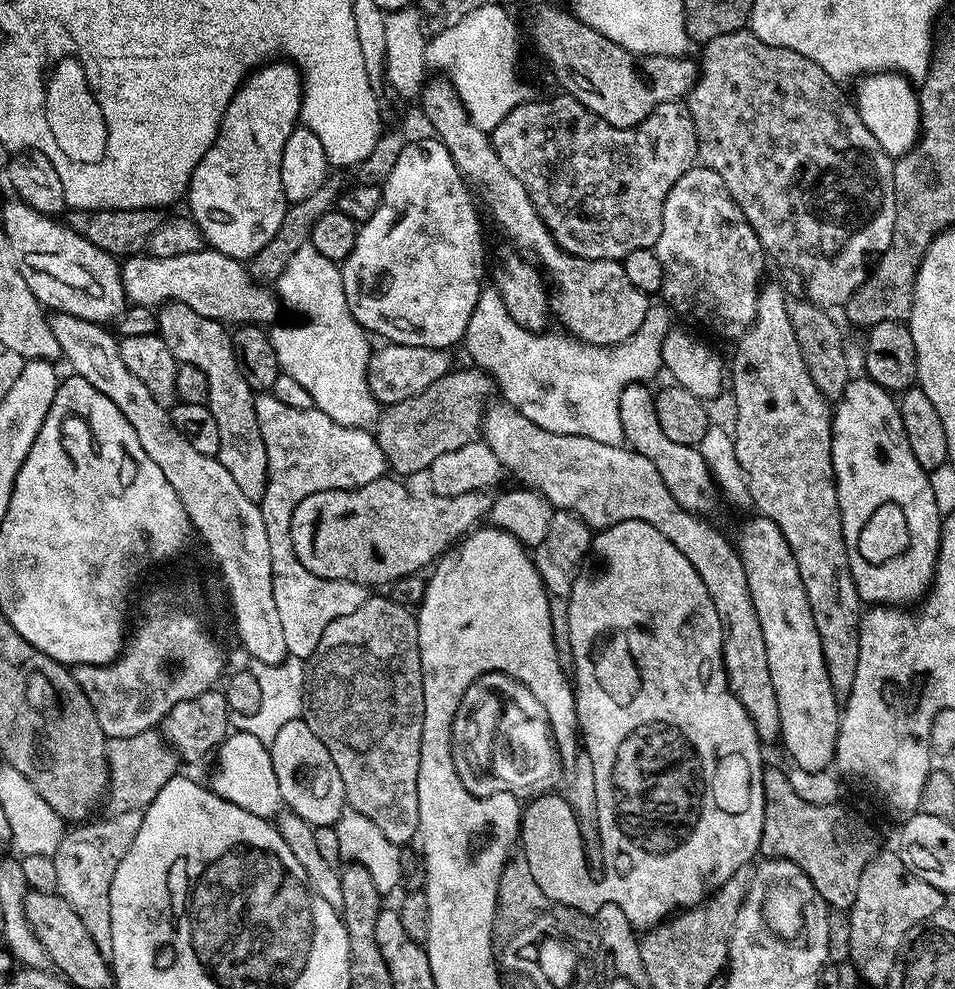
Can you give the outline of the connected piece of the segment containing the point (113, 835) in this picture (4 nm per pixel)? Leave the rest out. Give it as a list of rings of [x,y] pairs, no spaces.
[[[126,810],[126,814],[117,816],[108,814],[105,817],[105,820],[96,818],[79,826],[69,827],[64,833],[63,842],[51,857],[54,862],[54,874],[58,874],[56,892],[66,902],[70,902],[70,906],[74,906],[74,914],[78,914],[78,919],[86,925],[90,938],[94,938],[94,946],[98,946],[98,954],[108,958],[111,957],[114,946],[114,938],[110,931],[110,886],[114,882],[114,870],[118,870],[118,862],[126,858],[126,850],[130,850],[138,834],[138,826],[142,826],[144,814],[141,810]]]

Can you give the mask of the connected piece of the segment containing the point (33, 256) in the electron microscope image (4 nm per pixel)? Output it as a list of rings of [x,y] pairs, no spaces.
[[[12,198],[12,201],[5,206],[2,227],[6,238],[9,239],[18,270],[21,271],[22,277],[33,292],[34,298],[45,309],[74,314],[83,320],[102,325],[115,322],[123,315],[126,309],[126,297],[124,283],[120,277],[121,265],[117,257],[98,250],[98,246],[90,246],[90,242],[86,242],[86,238],[79,236],[76,231],[68,227],[67,223],[44,216],[38,210],[26,206],[19,198]]]

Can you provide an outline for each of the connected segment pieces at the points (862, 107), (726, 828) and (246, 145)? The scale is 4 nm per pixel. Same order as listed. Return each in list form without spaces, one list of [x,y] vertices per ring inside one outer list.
[[[895,72],[869,73],[859,79],[854,103],[862,122],[874,134],[878,144],[894,160],[911,152],[919,139],[920,103],[913,83]]]
[[[631,520],[630,522],[618,522],[609,528],[601,528],[594,536],[594,552],[600,555],[600,560],[604,563],[604,569],[601,572],[593,574],[589,580],[578,578],[572,587],[570,603],[568,608],[568,624],[572,627],[572,664],[576,667],[576,676],[574,672],[574,691],[576,693],[576,717],[580,723],[580,736],[582,737],[582,748],[588,757],[592,760],[594,766],[594,794],[596,795],[596,812],[597,812],[597,830],[602,836],[602,847],[607,853],[607,862],[609,865],[609,893],[613,895],[614,902],[618,904],[619,909],[629,923],[636,930],[651,930],[656,927],[662,920],[668,919],[669,916],[685,909],[693,908],[695,904],[701,904],[707,900],[717,888],[721,888],[726,881],[739,868],[751,865],[752,859],[757,859],[760,851],[760,839],[764,833],[764,787],[762,786],[762,778],[766,761],[760,753],[762,741],[758,733],[754,730],[754,722],[750,718],[750,714],[746,714],[746,710],[742,706],[742,702],[738,702],[738,698],[734,698],[732,691],[728,689],[728,675],[724,669],[724,627],[718,618],[718,610],[714,610],[714,598],[710,598],[710,594],[706,590],[706,582],[702,582],[702,578],[698,578],[698,570],[694,570],[694,566],[690,566],[690,558],[686,558],[686,554],[678,551],[678,546],[674,546],[674,542],[670,542],[662,534],[658,534],[658,530],[654,530],[654,526],[650,526],[650,522],[642,522],[641,520]]]
[[[268,62],[257,67],[245,79],[237,88],[230,106],[226,106],[220,132],[210,150],[204,153],[202,162],[198,162],[186,193],[187,211],[202,230],[205,245],[215,252],[248,262],[254,254],[258,254],[258,250],[262,250],[262,246],[266,246],[266,242],[270,242],[270,238],[274,238],[274,234],[278,234],[278,226],[282,226],[282,218],[289,205],[282,188],[282,152],[291,132],[298,127],[301,95],[302,77],[296,65]]]

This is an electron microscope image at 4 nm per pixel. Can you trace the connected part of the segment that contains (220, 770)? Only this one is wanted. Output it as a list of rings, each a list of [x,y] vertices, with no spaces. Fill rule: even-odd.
[[[236,730],[225,736],[214,753],[215,760],[216,769],[213,770],[212,781],[210,781],[210,787],[215,796],[220,796],[226,802],[263,820],[271,821],[280,815],[282,801],[269,745],[258,742],[254,734]]]

